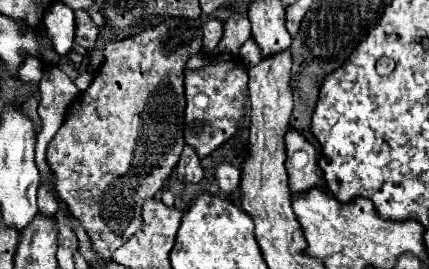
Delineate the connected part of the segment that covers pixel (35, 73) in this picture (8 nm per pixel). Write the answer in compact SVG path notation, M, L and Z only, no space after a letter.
M27 56L23 66L19 68L21 84L29 84L29 86L39 84L41 76L43 76L43 64L39 64L39 60L31 60L31 56Z

